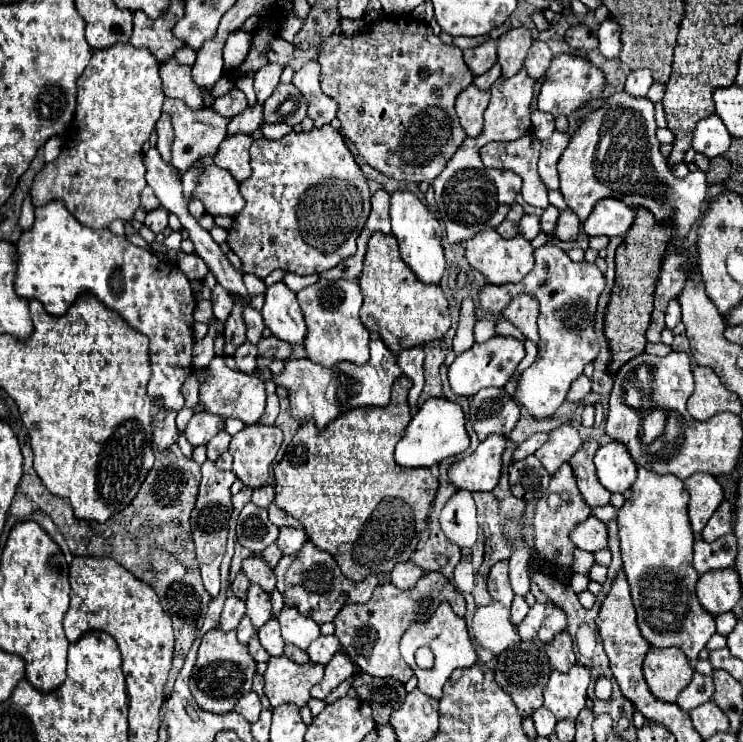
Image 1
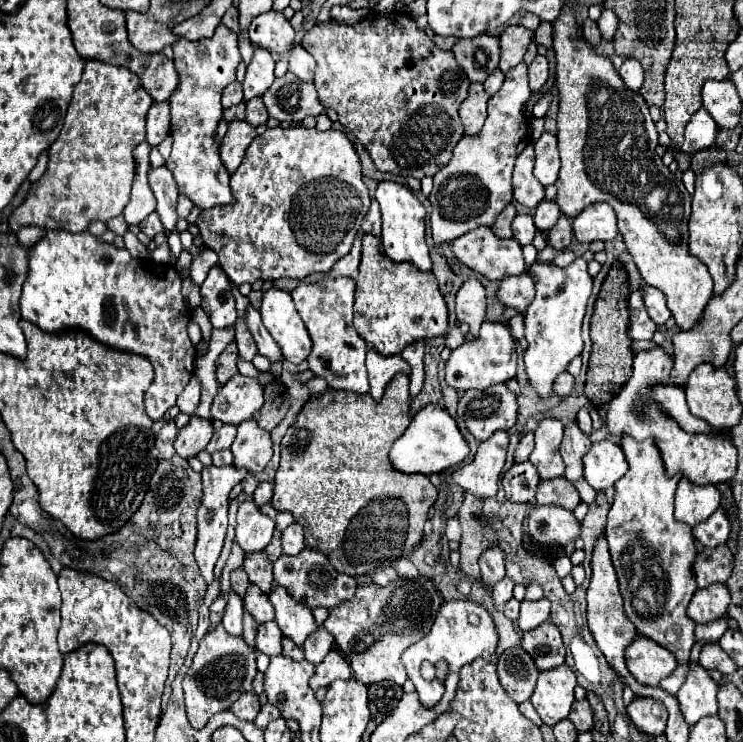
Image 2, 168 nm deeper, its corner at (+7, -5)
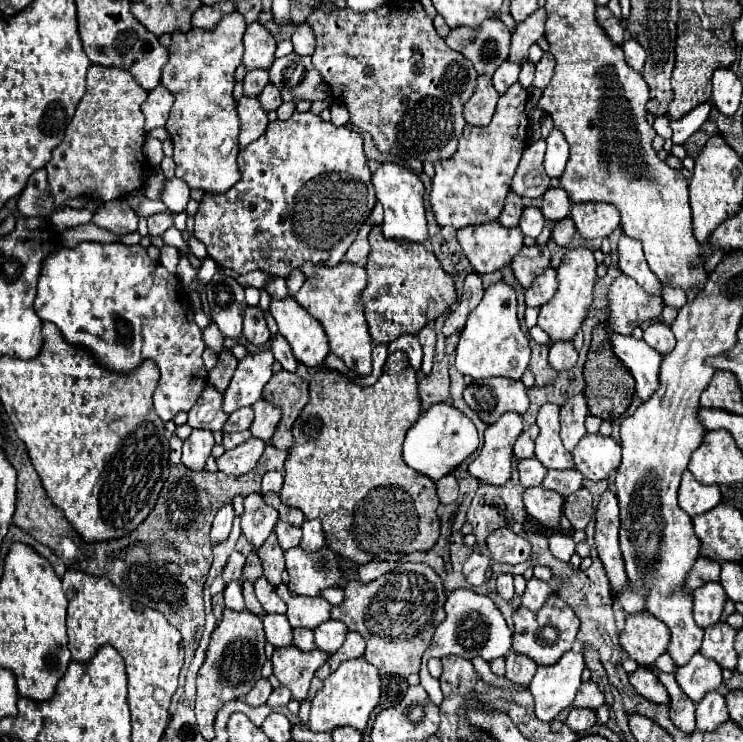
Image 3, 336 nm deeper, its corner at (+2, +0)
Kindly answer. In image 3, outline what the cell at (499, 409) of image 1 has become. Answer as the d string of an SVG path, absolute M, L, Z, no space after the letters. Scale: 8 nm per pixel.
M502 376L474 380L466 386L464 400L486 424L494 424L506 412L516 412L522 416L528 410L524 384Z

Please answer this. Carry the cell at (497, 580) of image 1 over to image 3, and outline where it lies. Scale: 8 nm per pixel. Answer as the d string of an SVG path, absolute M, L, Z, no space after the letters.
M498 528L490 532L486 546L488 546L492 560L504 562L504 564L526 562L532 554L530 544L522 536L514 534L510 528Z

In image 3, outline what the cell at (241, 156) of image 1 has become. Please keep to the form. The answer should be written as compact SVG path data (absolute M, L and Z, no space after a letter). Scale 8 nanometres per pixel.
M242 96L242 100L238 102L238 118L240 118L238 144L240 144L240 150L244 150L252 140L264 134L268 126L268 118L258 98L246 98L246 96Z

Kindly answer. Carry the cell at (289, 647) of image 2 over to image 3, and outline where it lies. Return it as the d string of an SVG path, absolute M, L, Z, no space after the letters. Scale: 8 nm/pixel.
M294 628L294 646L300 650L314 650L314 634L308 628Z

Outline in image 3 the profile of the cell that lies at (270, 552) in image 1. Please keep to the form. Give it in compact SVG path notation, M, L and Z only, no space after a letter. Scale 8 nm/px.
M282 520L276 524L274 532L276 532L276 536L278 536L278 544L280 544L280 548L282 548L282 550L288 550L288 548L294 548L294 546L298 546L298 542L300 542L300 536L302 536L300 528L296 528L296 526L290 526L290 524L282 522Z

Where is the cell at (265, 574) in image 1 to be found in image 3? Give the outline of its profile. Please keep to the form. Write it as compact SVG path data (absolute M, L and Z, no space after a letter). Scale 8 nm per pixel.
M270 534L270 538L258 548L258 556L264 564L264 576L272 586L278 586L282 580L282 572L284 572L284 552L276 542L276 536Z

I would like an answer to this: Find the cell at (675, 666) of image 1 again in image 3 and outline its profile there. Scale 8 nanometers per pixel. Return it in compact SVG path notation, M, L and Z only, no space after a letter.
M642 612L626 616L626 626L620 634L620 644L632 660L640 666L654 666L654 662L666 654L670 644L670 630L658 618Z

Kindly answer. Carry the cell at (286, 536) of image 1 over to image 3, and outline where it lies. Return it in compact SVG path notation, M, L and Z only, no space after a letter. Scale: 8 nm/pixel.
M304 520L302 528L302 540L300 540L300 548L304 550L318 550L324 546L324 534L322 534L322 526L320 520Z

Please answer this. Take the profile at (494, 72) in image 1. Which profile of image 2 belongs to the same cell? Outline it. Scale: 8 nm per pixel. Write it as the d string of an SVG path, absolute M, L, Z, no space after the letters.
M495 69L493 73L489 73L487 81L483 83L483 85L485 85L485 91L487 91L489 95L495 95L495 93L501 89L503 79L505 79L505 75L503 75L503 71L501 71L501 69Z

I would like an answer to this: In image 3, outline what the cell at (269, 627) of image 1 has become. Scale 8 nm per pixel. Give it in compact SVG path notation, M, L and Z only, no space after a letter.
M266 614L262 618L266 640L274 648L286 648L292 644L292 628L288 624L288 618L284 614Z

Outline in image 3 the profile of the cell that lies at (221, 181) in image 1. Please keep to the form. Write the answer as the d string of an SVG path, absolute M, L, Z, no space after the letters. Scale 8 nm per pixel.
M232 12L220 20L216 30L190 30L186 34L174 32L170 46L170 60L162 70L162 84L174 94L174 106L170 110L170 118L166 122L166 130L170 140L174 142L174 162L176 162L176 178L184 180L190 188L200 188L204 192L228 192L238 180L237 157L239 153L238 114L232 98L234 90L234 70L242 62L242 32L246 30L246 20L240 12Z

